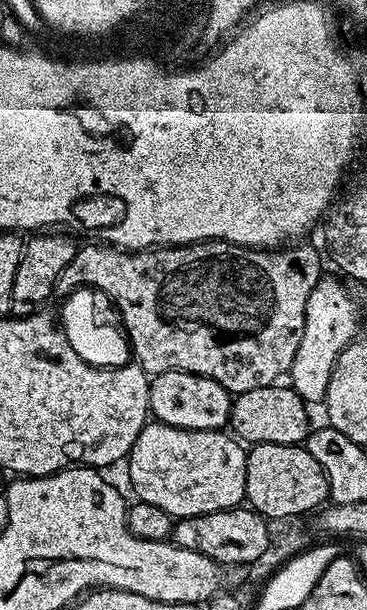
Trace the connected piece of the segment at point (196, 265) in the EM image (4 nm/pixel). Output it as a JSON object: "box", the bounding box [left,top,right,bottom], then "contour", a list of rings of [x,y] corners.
{"box":[55,241,322,396],"contour":[[[209,241],[206,243],[187,243],[185,247],[157,247],[147,251],[126,251],[123,249],[109,249],[107,246],[81,246],[76,252],[74,261],[62,269],[56,282],[55,294],[67,297],[80,288],[96,288],[108,296],[115,304],[119,314],[119,322],[126,332],[130,344],[131,354],[135,362],[140,364],[149,377],[161,375],[167,371],[185,371],[202,377],[210,377],[218,381],[233,396],[246,393],[250,389],[271,387],[277,382],[279,375],[287,376],[292,369],[294,353],[298,353],[298,345],[302,345],[304,332],[304,318],[306,317],[306,301],[310,301],[310,289],[318,285],[322,277],[320,271],[320,255],[308,244],[308,241],[296,241],[279,249],[257,249],[254,247],[239,247],[233,243],[223,241]]]}

